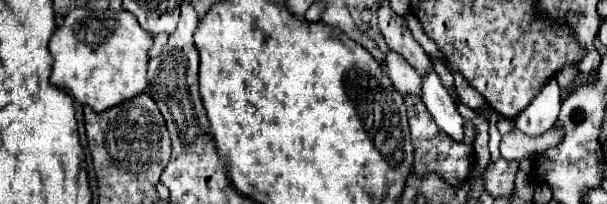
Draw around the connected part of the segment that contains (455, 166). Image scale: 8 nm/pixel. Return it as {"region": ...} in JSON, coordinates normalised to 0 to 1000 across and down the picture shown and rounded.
{"region":[[[669,475],[669,525],[672,525],[672,603],[675,603],[675,662],[682,701],[682,838],[689,858],[718,838],[725,848],[741,907],[761,907],[764,877],[778,838],[778,799],[784,789],[781,770],[781,623],[774,593],[768,593],[768,681],[761,701],[745,691],[712,583],[712,564],[702,544],[702,515],[689,475]]]}

